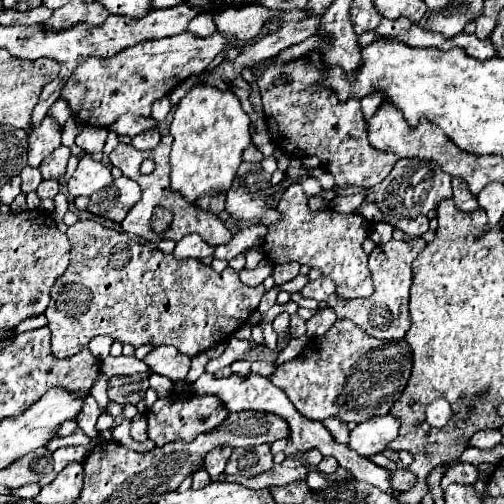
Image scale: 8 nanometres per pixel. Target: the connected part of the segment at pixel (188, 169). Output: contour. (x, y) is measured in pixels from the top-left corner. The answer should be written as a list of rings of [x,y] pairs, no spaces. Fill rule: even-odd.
[[[194,86],[176,106],[174,120],[170,124],[170,134],[174,136],[170,152],[170,186],[174,192],[182,194],[188,202],[198,200],[204,194],[230,190],[238,166],[242,164],[242,152],[250,144],[250,118],[242,110],[240,100],[232,92],[222,92],[214,86]]]

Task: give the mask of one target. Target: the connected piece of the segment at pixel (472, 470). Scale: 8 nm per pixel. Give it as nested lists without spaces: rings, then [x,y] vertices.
[[[450,462],[442,476],[442,490],[446,490],[450,484],[474,484],[478,480],[478,470],[472,464],[462,464],[462,462]]]

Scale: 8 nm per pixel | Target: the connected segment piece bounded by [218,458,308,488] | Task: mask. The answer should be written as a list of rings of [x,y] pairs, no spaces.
[[[286,458],[284,462],[274,464],[272,470],[262,472],[254,478],[223,473],[218,480],[236,482],[244,484],[244,486],[250,486],[250,488],[274,488],[274,486],[288,486],[288,484],[294,484],[294,482],[306,482],[306,474],[308,474],[308,468],[300,460]]]

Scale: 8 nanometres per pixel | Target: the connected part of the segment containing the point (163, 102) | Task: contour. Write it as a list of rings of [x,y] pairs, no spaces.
[[[160,98],[160,100],[156,100],[156,102],[152,104],[152,118],[156,118],[158,122],[164,122],[166,116],[168,116],[168,112],[170,112],[170,102],[168,102],[168,98]]]

